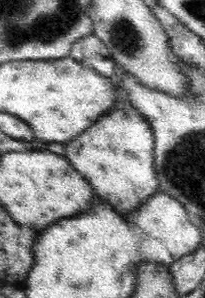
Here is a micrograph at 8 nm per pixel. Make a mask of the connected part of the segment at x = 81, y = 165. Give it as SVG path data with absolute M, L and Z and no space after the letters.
M118 86L116 109L103 115L84 133L65 145L66 158L90 183L95 193L113 206L113 210L129 220L158 189L159 180L154 168L155 136L152 127L129 102L127 92Z

